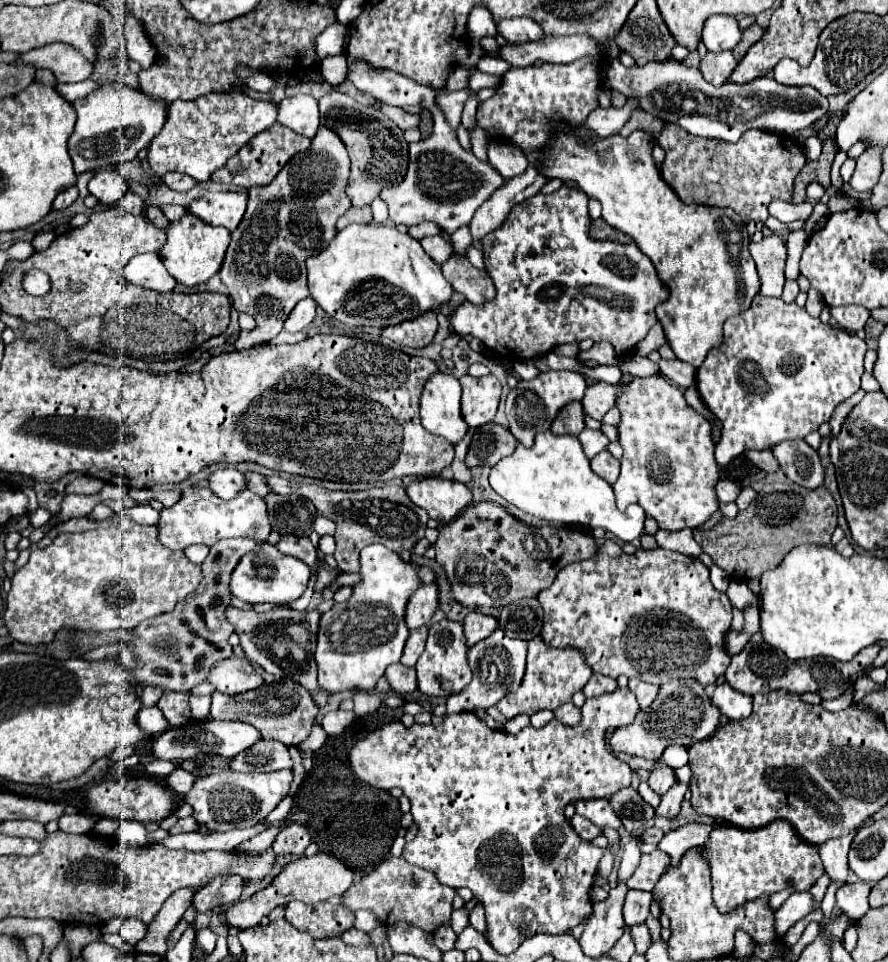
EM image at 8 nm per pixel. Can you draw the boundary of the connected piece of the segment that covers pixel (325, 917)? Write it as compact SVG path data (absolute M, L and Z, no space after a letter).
M288 902L284 918L302 932L308 932L314 938L340 936L342 932L354 926L354 912L340 904L320 902L320 904L302 904Z

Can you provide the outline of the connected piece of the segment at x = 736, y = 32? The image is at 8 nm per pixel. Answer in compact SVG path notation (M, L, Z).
M714 14L704 22L702 42L712 52L732 50L740 42L740 28L734 16Z

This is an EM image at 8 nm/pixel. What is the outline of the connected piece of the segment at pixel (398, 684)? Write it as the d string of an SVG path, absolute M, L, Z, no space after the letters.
M394 664L394 666L388 666L386 668L386 678L392 686L392 690L396 694L412 694L418 690L418 680L416 680L416 670L414 668L408 668L404 664Z

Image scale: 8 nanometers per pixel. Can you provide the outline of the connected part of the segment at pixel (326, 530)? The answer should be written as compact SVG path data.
M318 514L316 520L314 520L314 530L316 530L320 536L326 536L326 534L332 536L332 534L336 532L336 522L330 520L330 518L326 518L326 516L322 516L322 514Z

